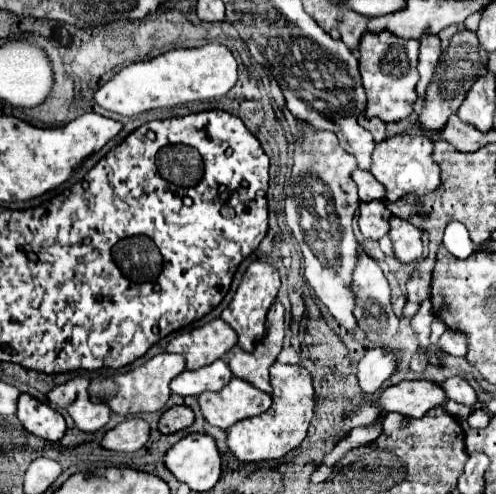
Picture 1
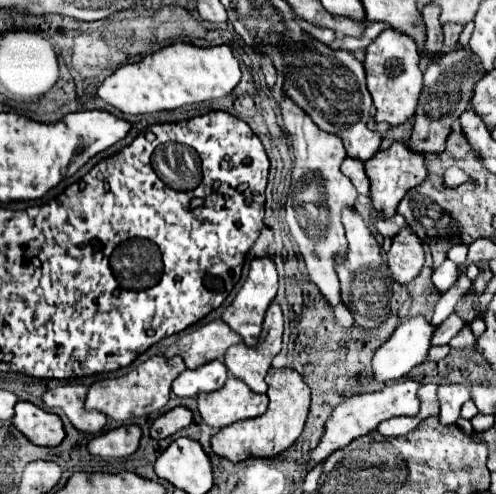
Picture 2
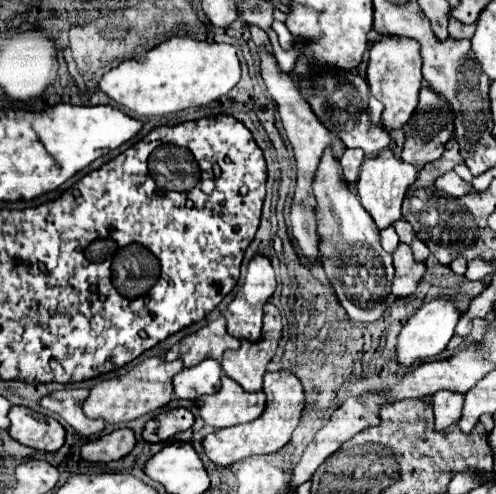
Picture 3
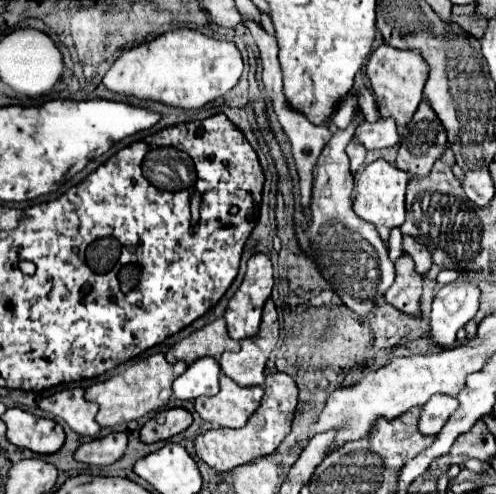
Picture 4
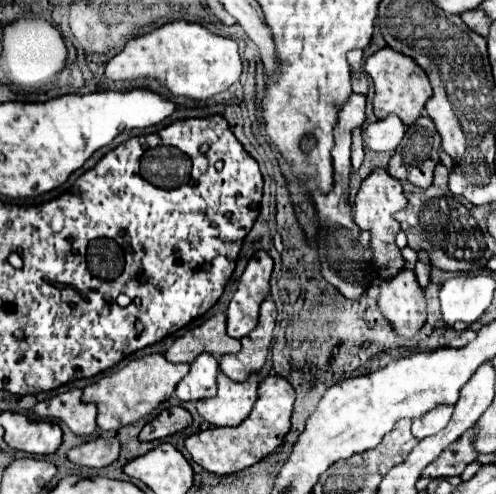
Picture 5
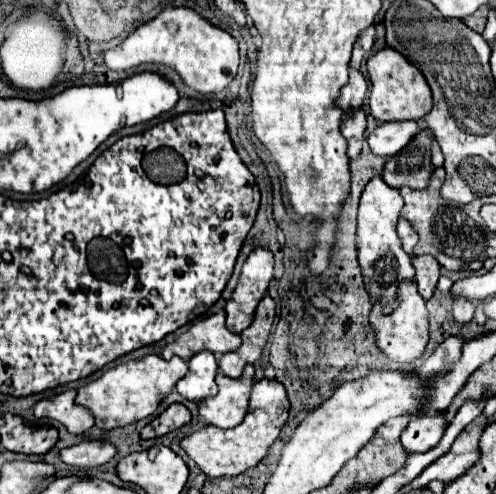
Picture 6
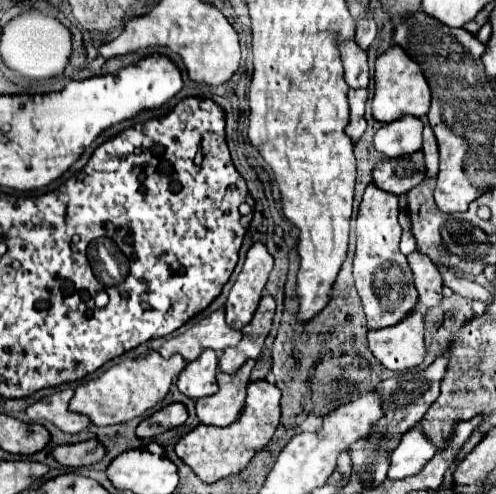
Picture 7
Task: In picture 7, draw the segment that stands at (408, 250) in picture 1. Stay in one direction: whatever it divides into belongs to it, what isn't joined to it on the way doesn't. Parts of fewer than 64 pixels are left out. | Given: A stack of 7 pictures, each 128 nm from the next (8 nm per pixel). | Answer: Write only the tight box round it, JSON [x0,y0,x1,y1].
[368,308,426,370]

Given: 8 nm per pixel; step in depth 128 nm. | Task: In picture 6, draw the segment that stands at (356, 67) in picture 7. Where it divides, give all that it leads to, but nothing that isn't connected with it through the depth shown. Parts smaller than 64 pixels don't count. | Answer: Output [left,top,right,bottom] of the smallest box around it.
[336,70,368,116]

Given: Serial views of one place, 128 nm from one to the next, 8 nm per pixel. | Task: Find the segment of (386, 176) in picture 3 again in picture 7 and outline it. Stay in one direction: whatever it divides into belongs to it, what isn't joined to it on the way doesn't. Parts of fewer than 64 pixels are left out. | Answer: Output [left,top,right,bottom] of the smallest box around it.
[354,184,418,328]

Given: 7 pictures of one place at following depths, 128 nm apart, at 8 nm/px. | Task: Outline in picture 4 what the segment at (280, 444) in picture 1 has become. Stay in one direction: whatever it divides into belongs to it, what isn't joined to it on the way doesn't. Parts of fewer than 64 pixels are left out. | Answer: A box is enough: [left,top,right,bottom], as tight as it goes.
[194,372,298,472]

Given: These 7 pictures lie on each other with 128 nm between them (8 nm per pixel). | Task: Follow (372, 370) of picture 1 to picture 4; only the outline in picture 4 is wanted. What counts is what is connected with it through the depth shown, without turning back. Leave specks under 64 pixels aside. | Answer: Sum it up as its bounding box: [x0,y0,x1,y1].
[428,282,480,348]

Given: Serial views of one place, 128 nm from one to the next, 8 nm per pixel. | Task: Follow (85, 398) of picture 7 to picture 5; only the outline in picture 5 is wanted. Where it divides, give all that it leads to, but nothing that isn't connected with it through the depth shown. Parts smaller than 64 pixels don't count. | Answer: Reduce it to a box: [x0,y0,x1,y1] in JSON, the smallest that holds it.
[84,354,188,430]

